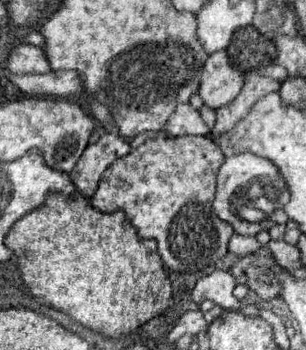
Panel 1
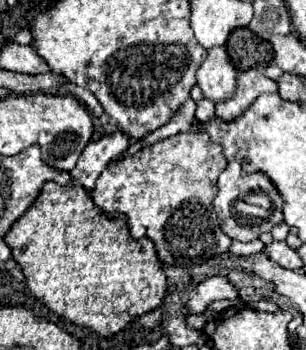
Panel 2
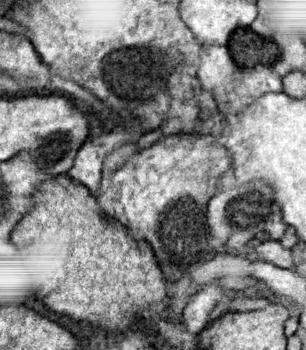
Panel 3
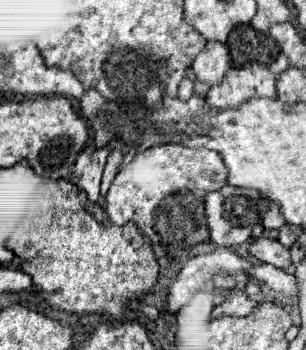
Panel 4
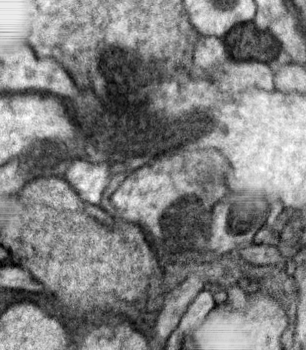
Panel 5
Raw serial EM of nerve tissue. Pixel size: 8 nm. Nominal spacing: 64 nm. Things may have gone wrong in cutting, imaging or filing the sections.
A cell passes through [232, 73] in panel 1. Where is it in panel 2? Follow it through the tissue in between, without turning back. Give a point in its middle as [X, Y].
[218, 79]

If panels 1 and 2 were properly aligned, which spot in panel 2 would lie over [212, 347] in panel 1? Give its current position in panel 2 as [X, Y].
[215, 343]

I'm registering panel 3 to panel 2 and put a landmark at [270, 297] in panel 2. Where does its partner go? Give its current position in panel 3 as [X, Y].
[267, 296]

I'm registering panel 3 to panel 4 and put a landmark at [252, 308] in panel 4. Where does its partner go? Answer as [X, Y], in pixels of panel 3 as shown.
[252, 305]

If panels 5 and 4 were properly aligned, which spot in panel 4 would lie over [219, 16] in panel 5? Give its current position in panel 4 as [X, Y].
[220, 17]

